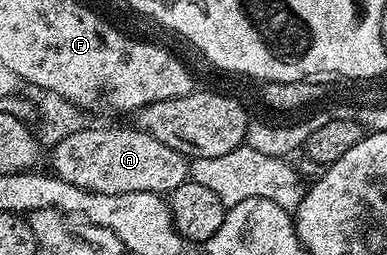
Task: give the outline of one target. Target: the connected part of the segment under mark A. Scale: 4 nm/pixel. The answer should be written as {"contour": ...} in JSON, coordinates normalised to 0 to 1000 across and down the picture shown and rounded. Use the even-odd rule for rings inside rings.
{"contour":[[[230,490],[207,514],[183,514],[147,561],[132,565],[134,655],[132,682],[147,686],[181,725],[202,725],[243,757],[398,757],[416,773],[432,769],[460,725],[488,714],[488,627],[470,600],[439,584],[439,569],[419,569],[408,537],[375,514],[359,514],[351,494],[331,498],[245,498]]]}

